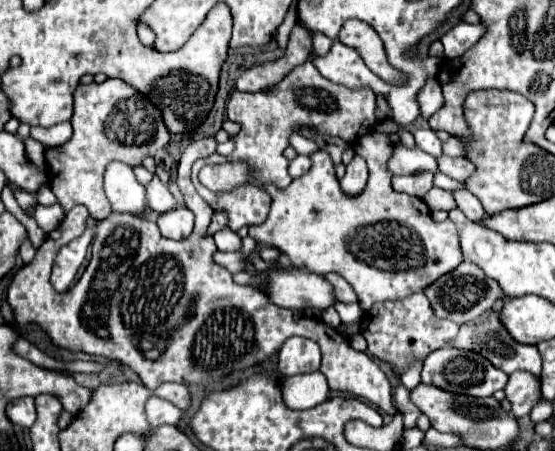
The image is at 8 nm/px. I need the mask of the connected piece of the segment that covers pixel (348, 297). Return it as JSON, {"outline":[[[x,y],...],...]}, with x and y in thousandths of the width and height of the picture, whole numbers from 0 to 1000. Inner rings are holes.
{"outline":[[[587,610],[587,619],[602,632],[602,650],[609,654],[605,663],[613,663],[616,672],[638,672],[641,667],[641,650],[638,650],[638,641],[613,614],[613,610]]]}

